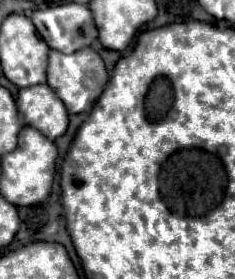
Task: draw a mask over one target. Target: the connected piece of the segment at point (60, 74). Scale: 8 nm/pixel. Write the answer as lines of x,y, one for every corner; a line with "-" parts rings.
85,47
75,53
61,53
51,51
49,53
49,67
47,67
47,85
57,93
57,97
65,103
69,113
83,113
93,107
93,103
99,99
109,75
105,71
103,59
99,53
91,47

